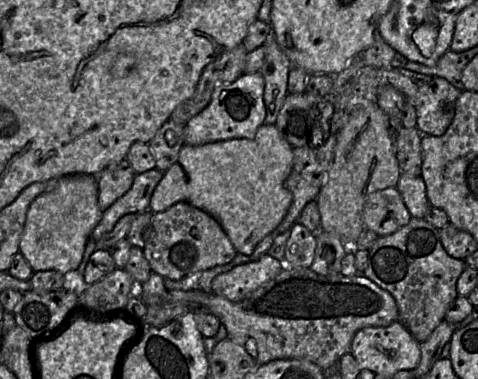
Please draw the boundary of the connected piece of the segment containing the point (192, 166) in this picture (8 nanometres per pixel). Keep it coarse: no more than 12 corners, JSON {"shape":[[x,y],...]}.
{"shape":[[184,144],[149,210],[187,202],[251,255],[292,203],[292,148]]}

